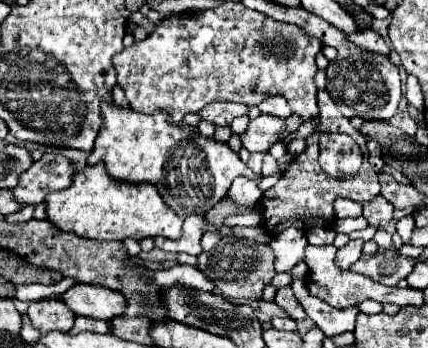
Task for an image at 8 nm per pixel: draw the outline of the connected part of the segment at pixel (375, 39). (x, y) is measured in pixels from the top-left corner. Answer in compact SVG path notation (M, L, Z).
M358 30L358 32L354 32L354 34L346 34L346 38L348 38L352 44L356 44L356 46L368 50L368 52L386 54L386 56L388 56L388 52L390 52L390 48L386 46L384 38L382 38L380 34L376 34L374 30Z

